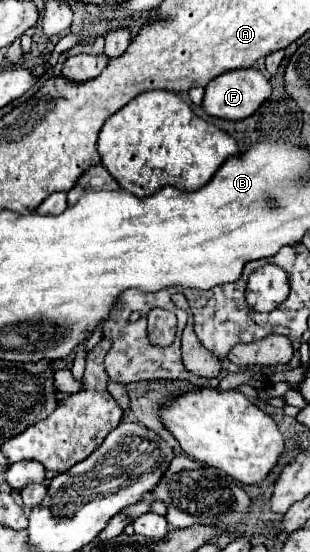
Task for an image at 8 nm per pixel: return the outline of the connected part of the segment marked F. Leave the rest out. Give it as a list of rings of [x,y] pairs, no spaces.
[[[241,69],[241,71],[227,71],[219,77],[215,77],[205,87],[205,97],[201,107],[207,115],[227,119],[227,121],[241,121],[249,115],[253,115],[261,103],[271,95],[271,83],[265,79],[265,75],[257,69]]]

